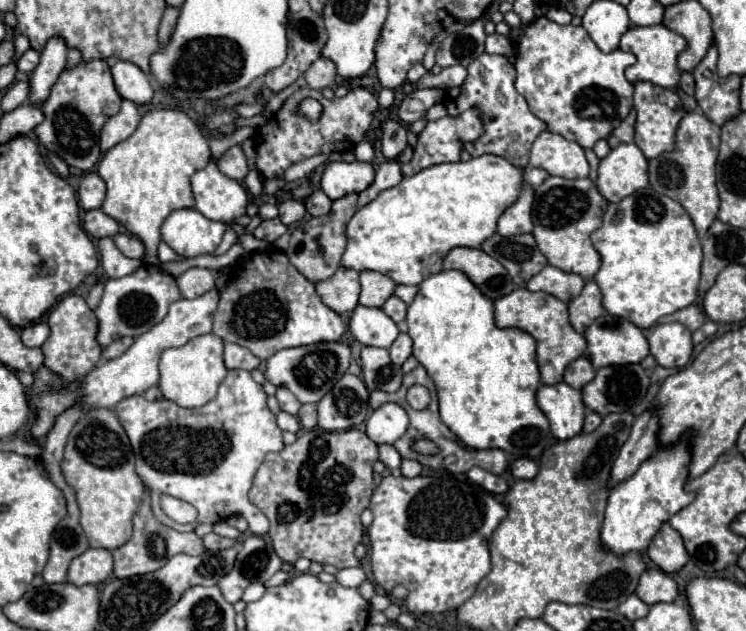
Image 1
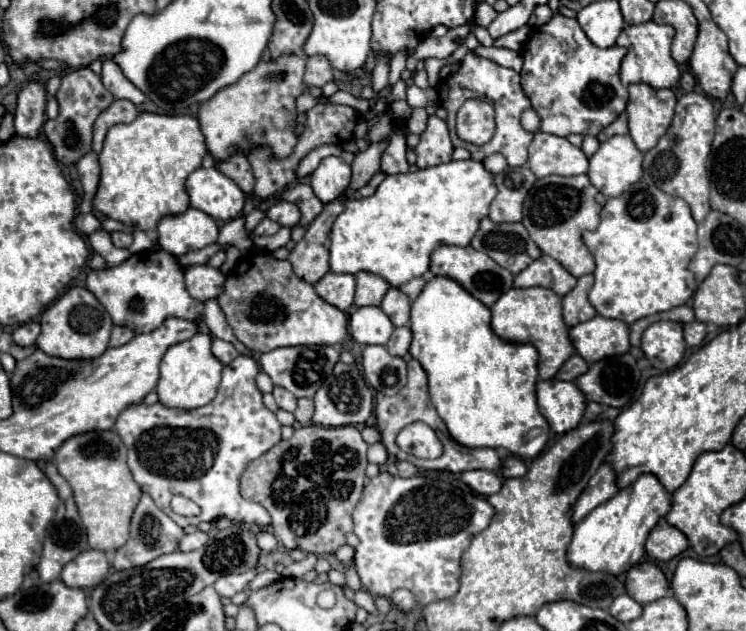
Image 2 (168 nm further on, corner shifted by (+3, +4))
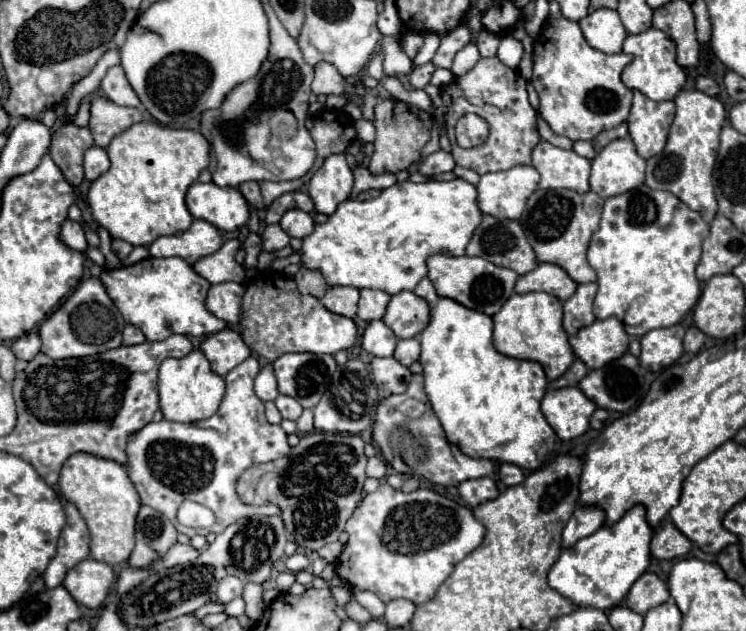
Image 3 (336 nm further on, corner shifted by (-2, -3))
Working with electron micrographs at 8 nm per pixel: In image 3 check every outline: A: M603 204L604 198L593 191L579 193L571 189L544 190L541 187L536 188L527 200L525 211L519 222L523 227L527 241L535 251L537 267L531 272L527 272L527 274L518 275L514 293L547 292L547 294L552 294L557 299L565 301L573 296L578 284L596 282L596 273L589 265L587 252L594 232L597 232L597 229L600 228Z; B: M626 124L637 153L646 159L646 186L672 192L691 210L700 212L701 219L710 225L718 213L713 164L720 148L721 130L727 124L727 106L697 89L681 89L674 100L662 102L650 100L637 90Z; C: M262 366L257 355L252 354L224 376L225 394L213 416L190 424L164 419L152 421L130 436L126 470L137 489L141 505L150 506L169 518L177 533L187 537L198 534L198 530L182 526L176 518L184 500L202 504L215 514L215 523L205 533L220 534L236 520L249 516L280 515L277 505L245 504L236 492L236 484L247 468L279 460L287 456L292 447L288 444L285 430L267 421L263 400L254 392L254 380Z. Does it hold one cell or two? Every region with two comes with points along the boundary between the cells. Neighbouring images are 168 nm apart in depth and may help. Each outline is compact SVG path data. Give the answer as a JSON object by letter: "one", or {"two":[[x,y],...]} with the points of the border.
{"A":{"two":[[537,263],[548,262],[559,265],[577,284]]},"B":{"two":[[673,101],[673,119],[669,126],[664,147],[661,151],[646,159]]},"C":"one"}

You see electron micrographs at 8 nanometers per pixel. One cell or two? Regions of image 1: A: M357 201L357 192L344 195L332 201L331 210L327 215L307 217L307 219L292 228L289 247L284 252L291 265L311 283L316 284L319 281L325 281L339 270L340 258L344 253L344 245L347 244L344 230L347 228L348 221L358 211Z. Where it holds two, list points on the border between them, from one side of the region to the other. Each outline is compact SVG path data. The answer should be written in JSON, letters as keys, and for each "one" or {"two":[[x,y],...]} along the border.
{"A":"one"}

